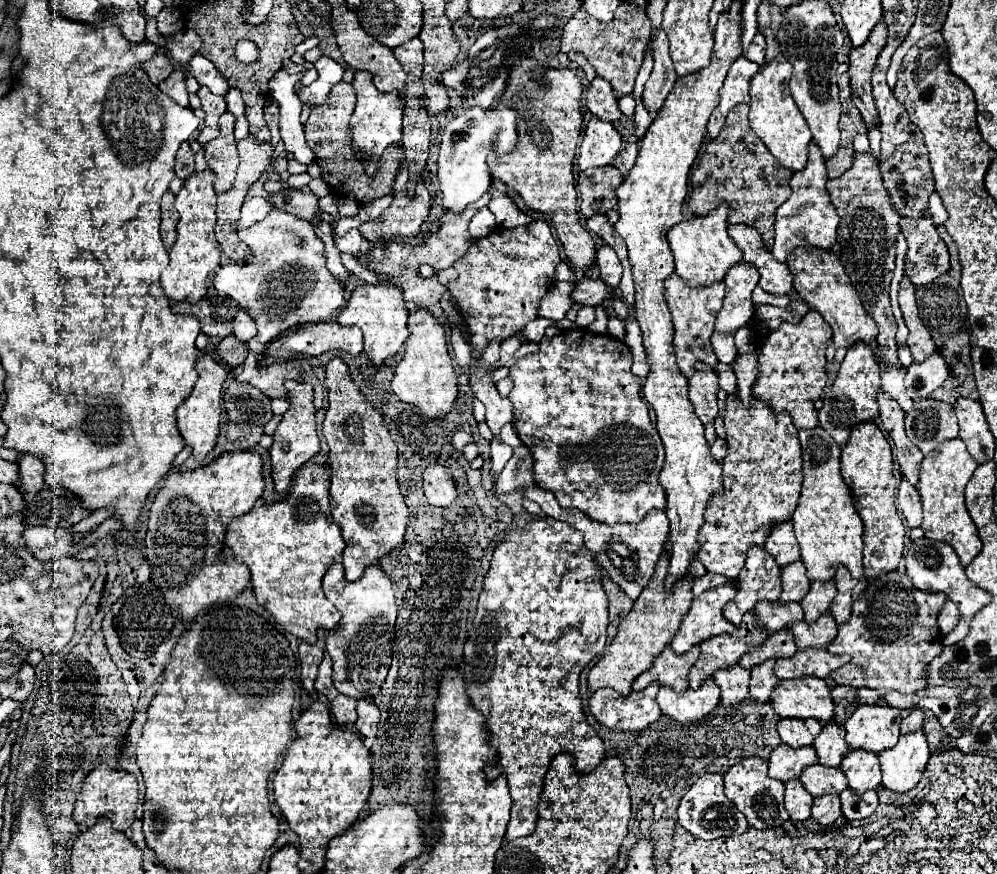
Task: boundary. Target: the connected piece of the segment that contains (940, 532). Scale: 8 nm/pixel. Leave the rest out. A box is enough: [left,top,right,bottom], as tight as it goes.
[916,438,980,566]

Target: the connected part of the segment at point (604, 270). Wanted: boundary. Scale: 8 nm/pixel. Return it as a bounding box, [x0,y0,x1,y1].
[596,246,622,288]

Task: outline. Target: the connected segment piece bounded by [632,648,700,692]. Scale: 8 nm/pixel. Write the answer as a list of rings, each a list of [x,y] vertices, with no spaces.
[[[664,648],[662,654],[658,658],[654,658],[654,664],[634,680],[632,690],[640,692],[654,680],[674,688],[676,692],[686,690],[688,688],[688,670],[698,660],[698,654],[700,654],[700,648],[692,648],[692,652],[688,652],[686,656],[678,656],[672,648]]]

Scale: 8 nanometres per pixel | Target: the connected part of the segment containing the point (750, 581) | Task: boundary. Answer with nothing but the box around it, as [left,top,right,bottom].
[724,548,782,624]

